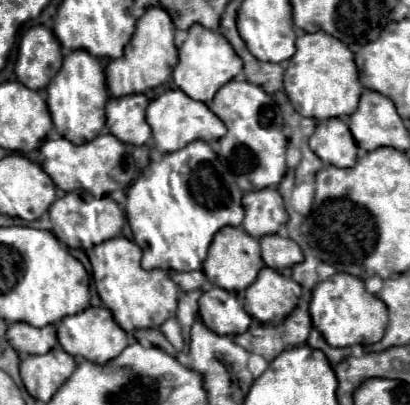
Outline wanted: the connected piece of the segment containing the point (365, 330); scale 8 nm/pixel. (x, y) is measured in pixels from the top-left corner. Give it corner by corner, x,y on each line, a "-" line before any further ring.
335,273
331,279
321,281
313,289
313,299
309,305
313,327
325,337
331,347
351,347
351,345
371,345
381,341
387,327
387,307
379,297
367,293
365,283
349,273

